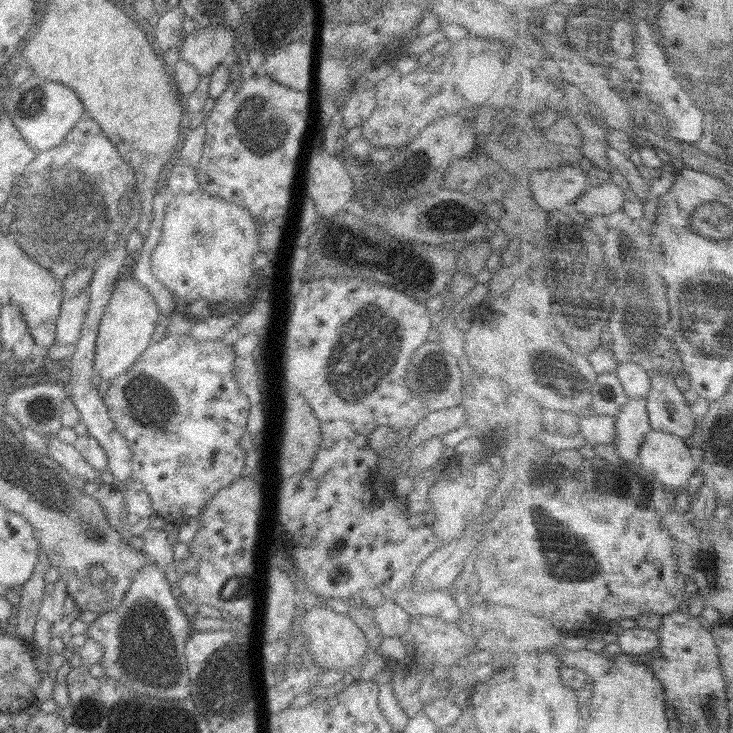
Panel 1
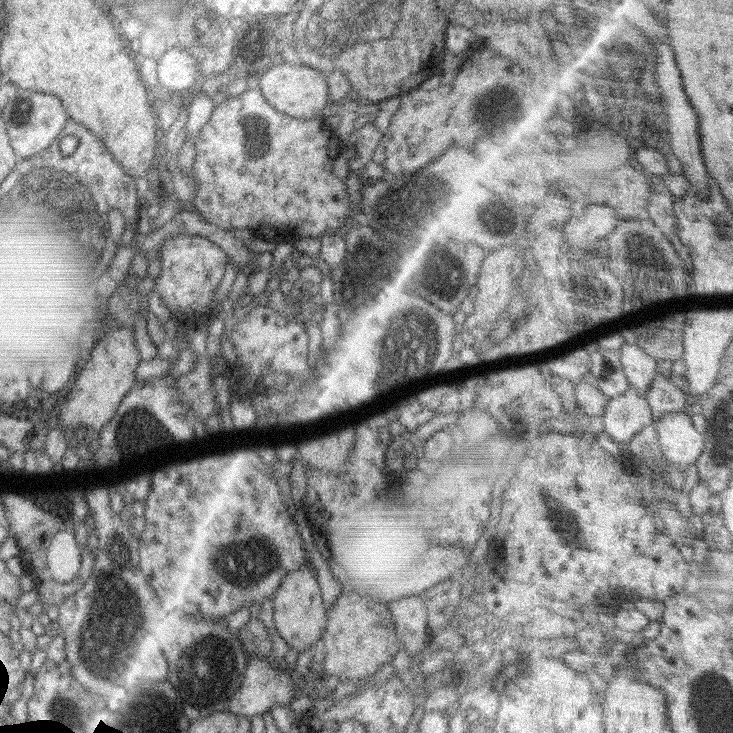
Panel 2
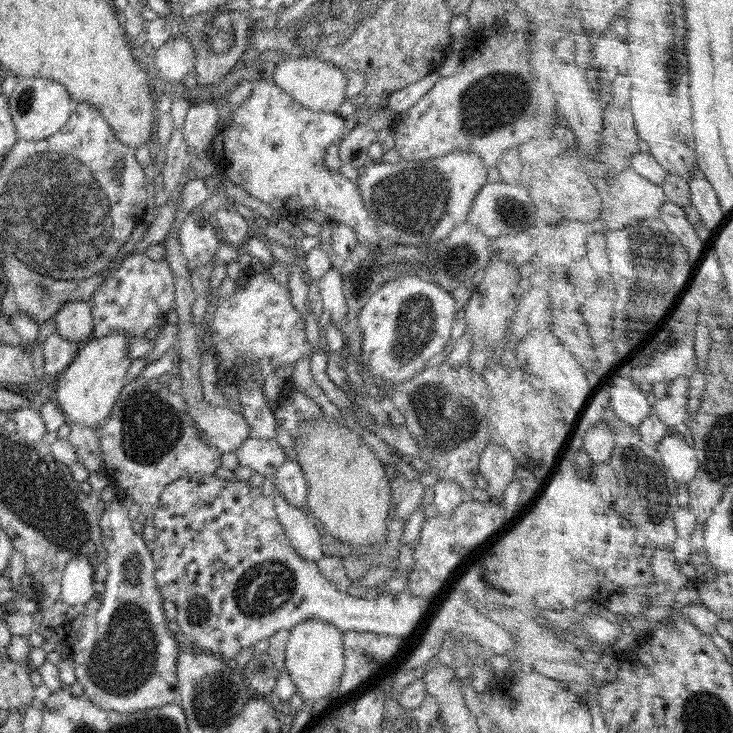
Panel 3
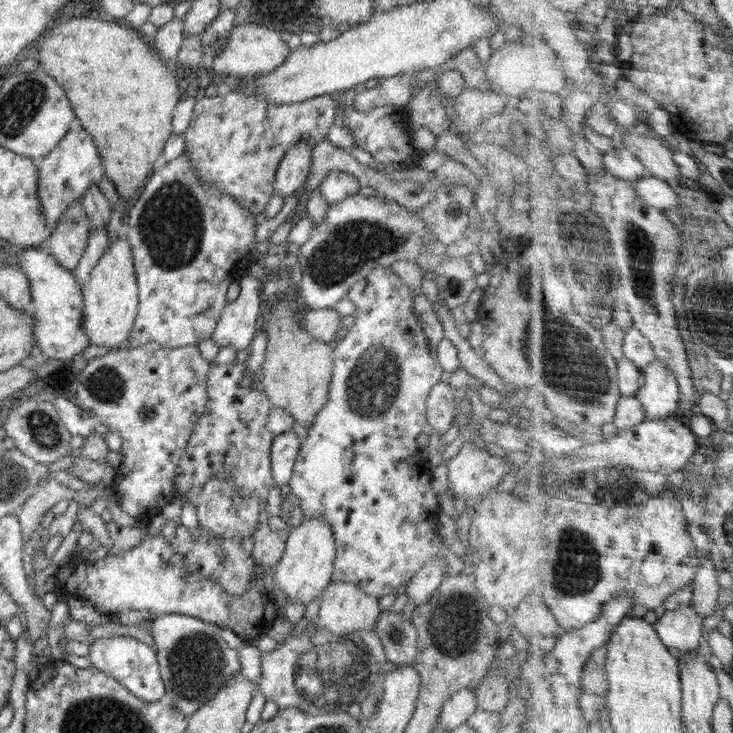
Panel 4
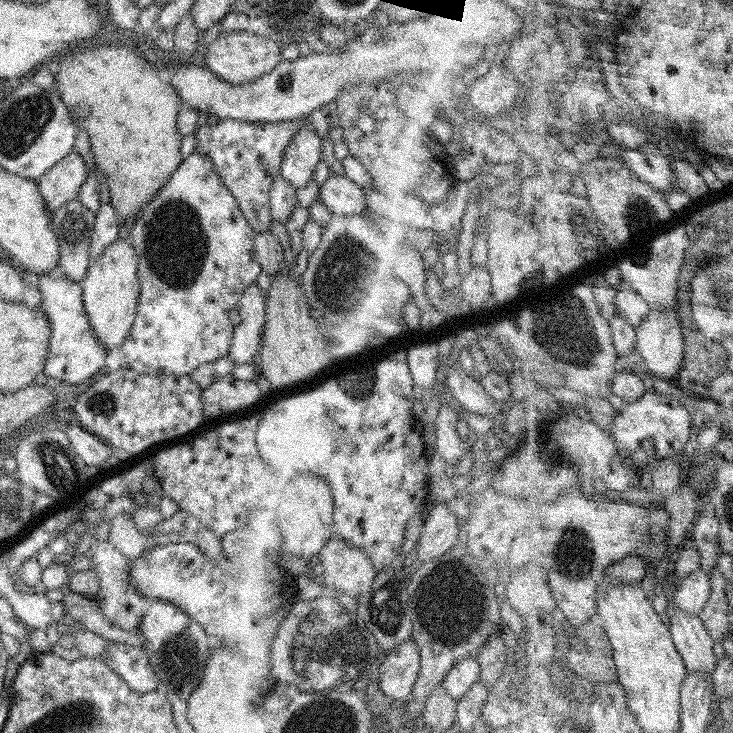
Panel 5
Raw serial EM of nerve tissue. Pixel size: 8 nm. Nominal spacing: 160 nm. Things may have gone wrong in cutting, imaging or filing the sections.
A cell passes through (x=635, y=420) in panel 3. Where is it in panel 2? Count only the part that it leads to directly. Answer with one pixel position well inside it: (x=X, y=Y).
(x=641, y=368)

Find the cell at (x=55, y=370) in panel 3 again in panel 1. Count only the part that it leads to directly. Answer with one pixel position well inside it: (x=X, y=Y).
(x=69, y=327)

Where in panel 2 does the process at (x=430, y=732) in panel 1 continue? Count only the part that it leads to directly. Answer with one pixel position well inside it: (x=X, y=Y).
(x=434, y=727)

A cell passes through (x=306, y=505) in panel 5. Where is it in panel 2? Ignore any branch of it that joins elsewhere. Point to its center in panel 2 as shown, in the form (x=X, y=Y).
(x=300, y=615)

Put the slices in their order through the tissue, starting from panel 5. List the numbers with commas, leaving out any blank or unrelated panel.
5, 4, 1, 2, 3

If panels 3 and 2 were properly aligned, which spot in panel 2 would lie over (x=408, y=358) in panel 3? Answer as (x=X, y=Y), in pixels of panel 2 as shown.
(x=411, y=371)

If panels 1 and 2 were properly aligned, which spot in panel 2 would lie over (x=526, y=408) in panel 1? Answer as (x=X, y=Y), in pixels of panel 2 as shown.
(x=535, y=381)

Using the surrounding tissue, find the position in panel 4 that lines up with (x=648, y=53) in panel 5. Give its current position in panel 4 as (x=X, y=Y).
(x=642, y=55)

